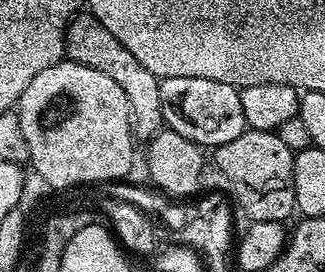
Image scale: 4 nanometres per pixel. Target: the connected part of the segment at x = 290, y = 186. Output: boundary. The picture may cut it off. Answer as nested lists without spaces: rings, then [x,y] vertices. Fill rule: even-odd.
[[[247,128],[242,135],[238,135],[238,139],[215,146],[214,153],[216,153],[216,169],[224,176],[224,181],[228,184],[227,192],[230,194],[231,200],[238,206],[239,212],[241,209],[248,216],[249,222],[278,221],[284,223],[287,222],[288,216],[293,216],[296,208],[294,155],[290,151],[290,147],[286,147],[286,143],[282,143],[282,139],[278,139],[275,131],[258,131]]]

